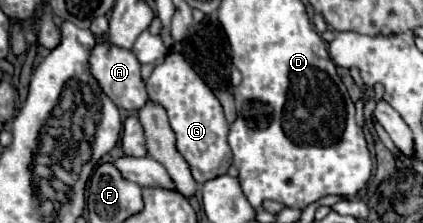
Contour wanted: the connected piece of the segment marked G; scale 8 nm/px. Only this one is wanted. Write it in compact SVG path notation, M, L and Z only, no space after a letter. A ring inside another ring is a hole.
M171 50L165 56L165 62L155 66L146 81L146 89L149 100L165 108L169 124L175 132L175 148L189 164L193 180L201 186L207 180L227 174L227 168L231 166L231 148L227 144L229 124L225 120L221 102L217 100L213 90L205 84L205 80L185 60L185 56L177 50ZM163 88L169 88L167 94Z

